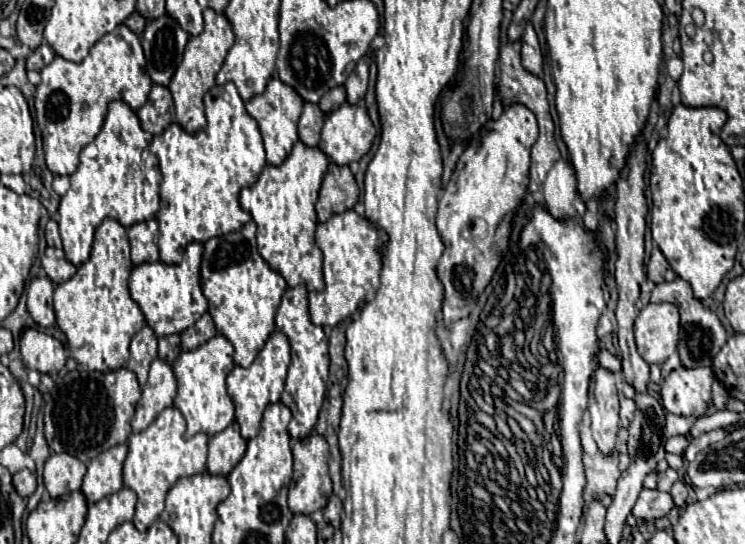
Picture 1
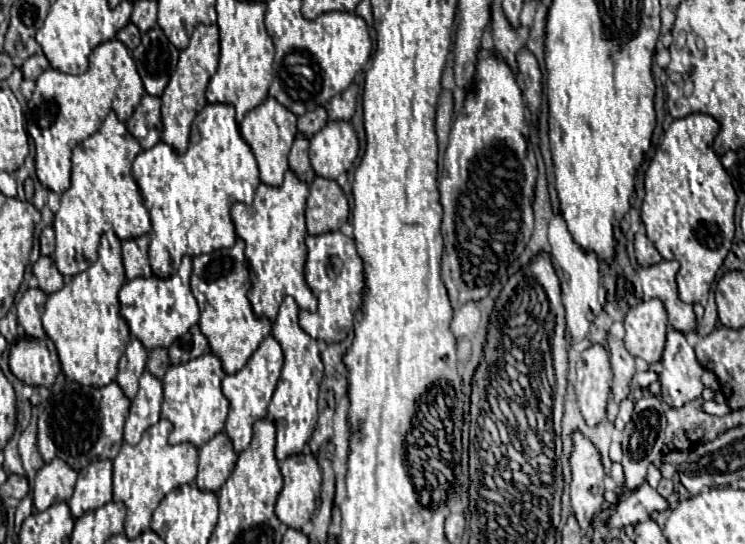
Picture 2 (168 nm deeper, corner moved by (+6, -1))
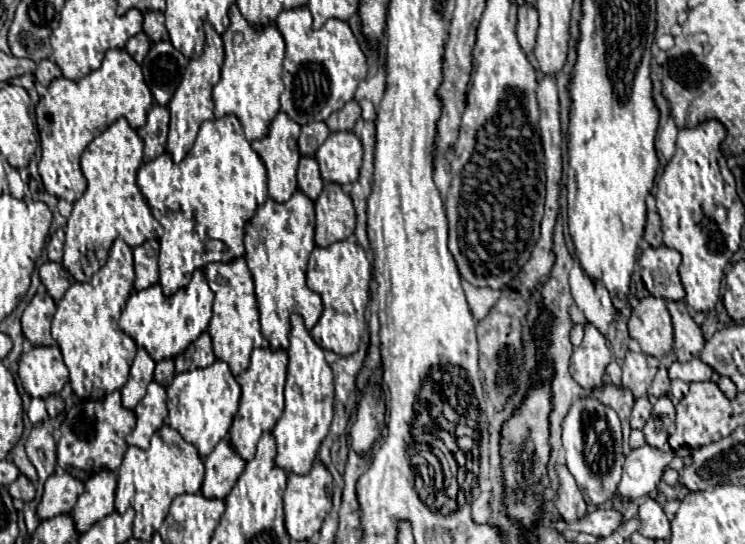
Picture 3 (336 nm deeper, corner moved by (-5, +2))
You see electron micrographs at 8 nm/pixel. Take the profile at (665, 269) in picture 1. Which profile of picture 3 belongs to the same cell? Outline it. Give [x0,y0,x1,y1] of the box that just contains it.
[644,212,662,248]

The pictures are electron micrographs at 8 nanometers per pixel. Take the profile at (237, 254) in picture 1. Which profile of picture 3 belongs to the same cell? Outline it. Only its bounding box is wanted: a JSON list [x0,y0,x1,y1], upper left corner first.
[204,258,268,376]

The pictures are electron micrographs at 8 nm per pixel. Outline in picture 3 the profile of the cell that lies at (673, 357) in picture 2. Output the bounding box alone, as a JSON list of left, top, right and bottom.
[666,302,704,364]

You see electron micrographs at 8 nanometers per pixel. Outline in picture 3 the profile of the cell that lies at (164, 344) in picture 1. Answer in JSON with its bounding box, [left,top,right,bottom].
[154,358,174,386]

